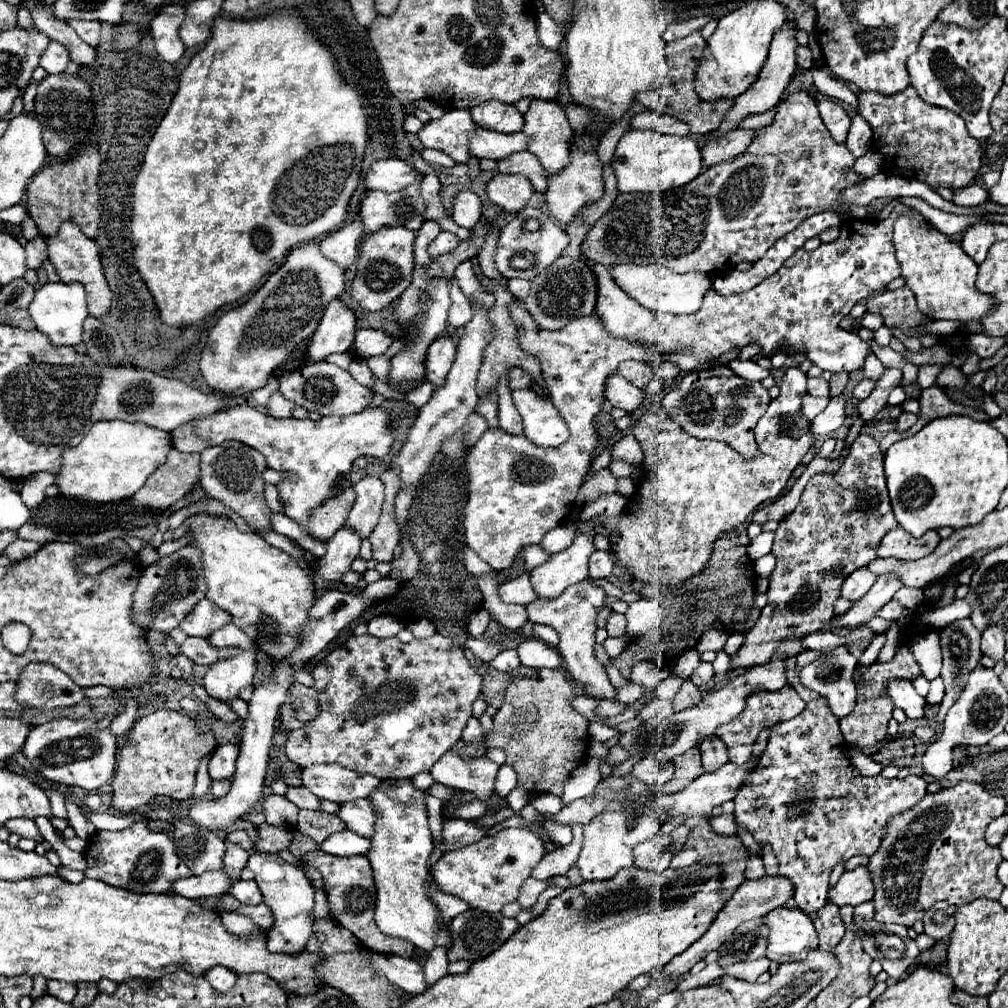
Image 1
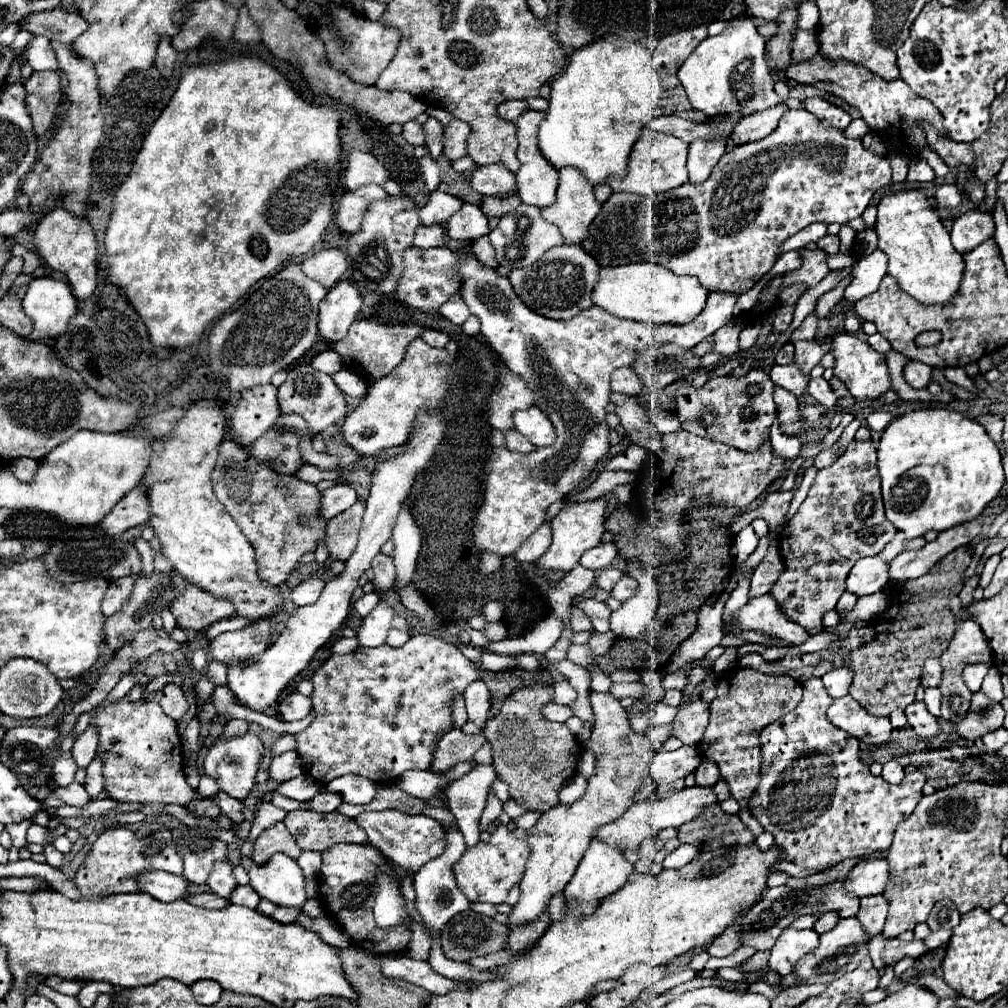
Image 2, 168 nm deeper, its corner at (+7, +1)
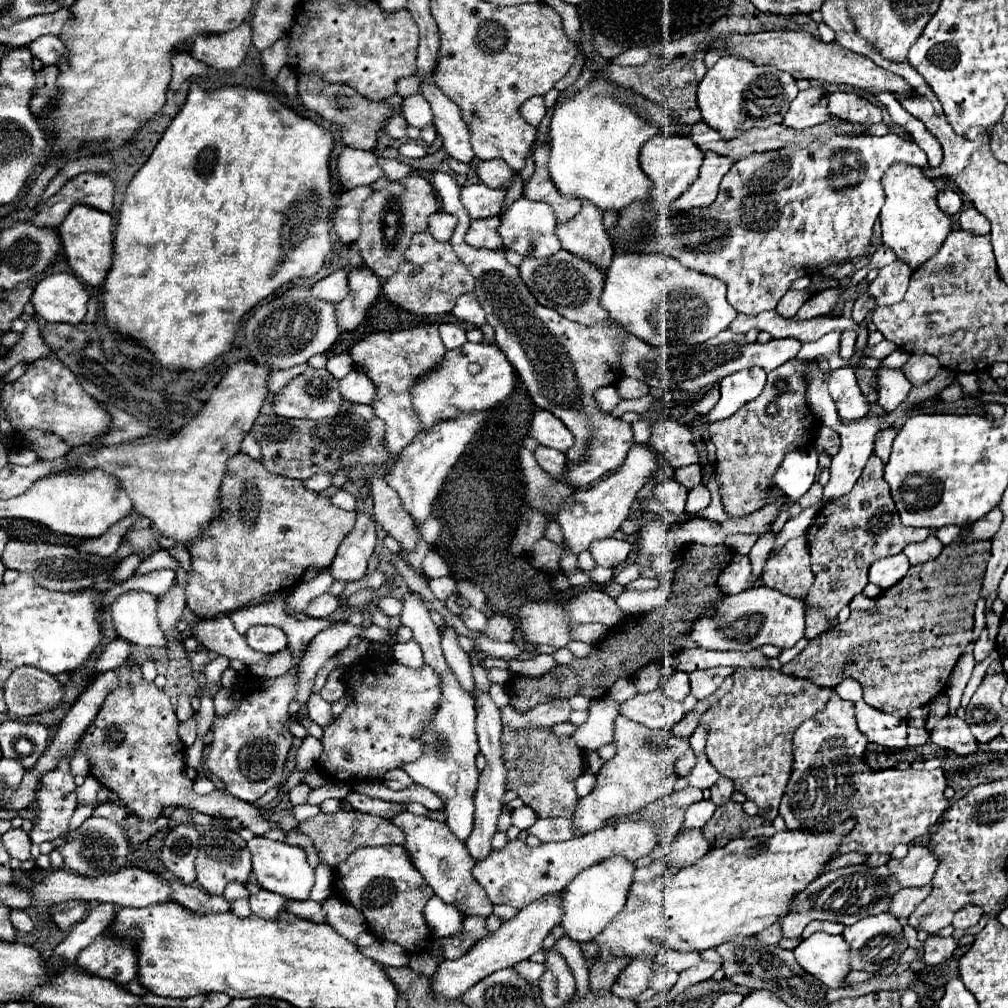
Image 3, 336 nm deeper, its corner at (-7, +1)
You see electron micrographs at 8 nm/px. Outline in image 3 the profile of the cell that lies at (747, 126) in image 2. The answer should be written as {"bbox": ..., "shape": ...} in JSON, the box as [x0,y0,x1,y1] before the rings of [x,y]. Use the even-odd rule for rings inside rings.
{"bbox":[784,86,832,130],"shape":[[[812,86],[796,96],[788,114],[784,116],[784,124],[794,130],[804,130],[814,124],[824,124],[830,118],[832,114],[828,110],[828,92],[820,86]]]}

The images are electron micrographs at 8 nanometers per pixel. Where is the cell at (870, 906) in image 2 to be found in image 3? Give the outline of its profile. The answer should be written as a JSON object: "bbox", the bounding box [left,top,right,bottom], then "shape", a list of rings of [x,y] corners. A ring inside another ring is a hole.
{"bbox":[890,884,932,918],"shape":[[[926,884],[926,886],[920,886],[920,888],[904,888],[900,890],[900,894],[896,894],[896,898],[892,900],[892,906],[890,906],[890,914],[900,918],[900,916],[910,916],[916,906],[920,902],[924,902],[924,898],[930,894],[932,890],[932,884]]]}

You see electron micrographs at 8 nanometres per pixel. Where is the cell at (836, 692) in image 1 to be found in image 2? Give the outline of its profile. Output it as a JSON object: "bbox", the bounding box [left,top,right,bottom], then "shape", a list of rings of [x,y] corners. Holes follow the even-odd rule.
{"bbox":[828,694,892,744],"shape":[[[850,694],[832,700],[828,708],[828,720],[856,738],[864,738],[866,734],[872,734],[874,744],[882,744],[890,740],[890,732],[892,732],[890,720],[870,716]]]}

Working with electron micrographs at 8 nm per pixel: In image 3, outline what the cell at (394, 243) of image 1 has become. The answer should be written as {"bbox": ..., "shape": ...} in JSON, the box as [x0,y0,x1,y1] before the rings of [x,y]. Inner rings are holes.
{"bbox":[356,174,440,280],"shape":[[[410,174],[402,180],[394,180],[386,188],[376,190],[362,206],[362,232],[356,240],[366,266],[372,268],[382,280],[390,278],[404,260],[404,250],[408,248],[412,236],[428,228],[428,216],[434,214],[438,208],[440,204],[434,194],[434,188],[426,178],[416,174]]]}

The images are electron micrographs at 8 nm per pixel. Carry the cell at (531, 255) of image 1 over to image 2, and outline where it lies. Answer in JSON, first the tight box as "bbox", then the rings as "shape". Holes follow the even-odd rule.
{"bbox":[490,204,564,270],"shape":[[[520,204],[514,212],[506,214],[504,218],[500,218],[498,226],[490,232],[490,242],[492,242],[494,250],[496,250],[498,266],[516,270],[516,268],[532,266],[536,260],[540,260],[540,258],[544,256],[544,252],[548,252],[548,250],[554,248],[554,246],[562,246],[562,244],[564,244],[564,238],[562,238],[560,230],[558,230],[554,224],[546,222],[546,220],[540,216],[540,210],[538,210],[536,206]],[[518,220],[528,220],[528,228],[520,230]]]}

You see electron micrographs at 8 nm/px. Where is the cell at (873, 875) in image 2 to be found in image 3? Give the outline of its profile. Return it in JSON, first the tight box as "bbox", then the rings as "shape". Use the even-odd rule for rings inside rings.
{"bbox":[888,844,940,886],"shape":[[[910,844],[908,854],[902,860],[892,858],[888,868],[896,874],[902,886],[924,886],[932,880],[940,860],[924,844]]]}

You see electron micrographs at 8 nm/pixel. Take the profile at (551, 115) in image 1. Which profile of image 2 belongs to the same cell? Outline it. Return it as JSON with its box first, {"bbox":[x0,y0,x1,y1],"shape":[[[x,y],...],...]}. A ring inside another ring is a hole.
{"bbox":[516,110,558,206],"shape":[[[526,110],[522,112],[522,118],[518,118],[518,160],[522,162],[520,170],[516,172],[518,180],[518,196],[522,198],[524,204],[532,206],[550,206],[556,198],[556,186],[558,186],[558,170],[542,156],[538,148],[538,126],[546,118],[546,112],[536,112],[536,110]]]}

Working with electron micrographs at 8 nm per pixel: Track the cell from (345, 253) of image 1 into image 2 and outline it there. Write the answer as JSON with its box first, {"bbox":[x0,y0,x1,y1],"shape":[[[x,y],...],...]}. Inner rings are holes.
{"bbox":[302,248,348,288],"shape":[[[324,248],[302,262],[302,270],[306,270],[306,276],[318,278],[318,282],[322,282],[326,288],[332,288],[346,272],[346,268],[348,260],[340,248]]]}

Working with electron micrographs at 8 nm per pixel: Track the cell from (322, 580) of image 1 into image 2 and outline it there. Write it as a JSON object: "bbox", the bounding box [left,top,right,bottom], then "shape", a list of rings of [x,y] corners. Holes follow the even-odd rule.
{"bbox":[290,574,326,606],"shape":[[[312,574],[312,576],[308,576],[304,582],[300,582],[300,584],[292,590],[290,598],[292,598],[292,602],[294,602],[296,606],[312,604],[312,602],[318,600],[324,584],[326,584],[326,582],[324,582],[324,578],[322,578],[320,574]]]}

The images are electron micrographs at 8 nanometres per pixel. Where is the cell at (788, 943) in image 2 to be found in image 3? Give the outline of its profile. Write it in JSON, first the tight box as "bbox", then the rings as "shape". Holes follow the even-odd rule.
{"bbox":[794,932,850,988],"shape":[[[816,932],[794,950],[796,962],[828,988],[844,988],[850,966],[850,946],[842,936]]]}

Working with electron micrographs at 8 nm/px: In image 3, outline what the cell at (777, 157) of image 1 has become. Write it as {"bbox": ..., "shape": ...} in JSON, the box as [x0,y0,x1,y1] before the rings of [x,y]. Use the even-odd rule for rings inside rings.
{"bbox":[612,134,930,316],"shape":[[[896,134],[880,138],[834,136],[830,140],[830,148],[814,142],[808,148],[784,148],[778,152],[750,154],[732,164],[712,206],[692,210],[692,214],[676,214],[676,218],[672,218],[666,228],[668,238],[650,238],[650,228],[654,230],[654,212],[644,214],[644,210],[628,210],[612,234],[620,238],[624,250],[664,252],[688,268],[720,278],[728,286],[728,302],[734,310],[756,316],[760,312],[774,310],[794,280],[812,276],[832,264],[856,262],[870,254],[872,228],[878,220],[880,208],[884,206],[882,176],[892,162],[908,162],[920,168],[930,166],[918,144],[906,142]]]}

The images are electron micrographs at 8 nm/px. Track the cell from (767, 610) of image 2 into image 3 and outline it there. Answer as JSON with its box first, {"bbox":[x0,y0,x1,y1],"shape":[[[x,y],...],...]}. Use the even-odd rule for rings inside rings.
{"bbox":[690,586,804,652],"shape":[[[758,586],[734,596],[722,596],[718,602],[708,604],[716,614],[708,618],[702,614],[690,626],[690,640],[700,648],[710,650],[738,650],[748,652],[764,644],[792,648],[804,636],[804,604],[796,598],[788,598],[772,588]]]}

